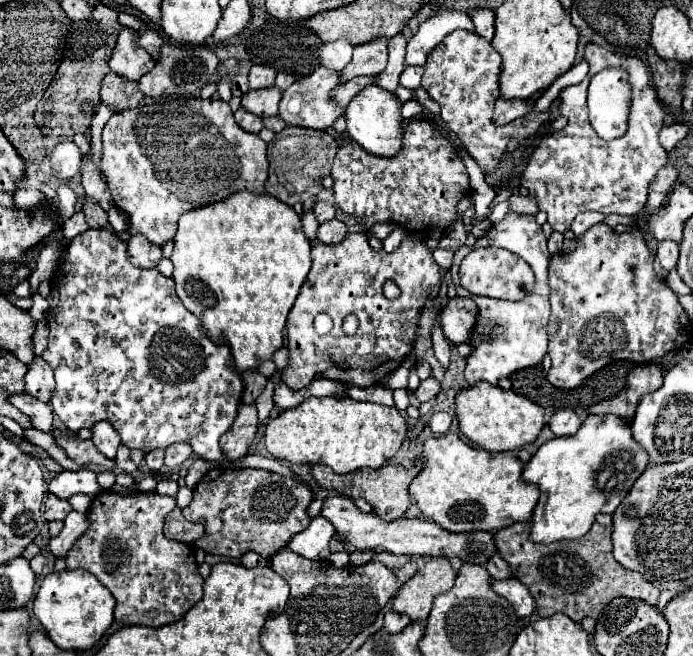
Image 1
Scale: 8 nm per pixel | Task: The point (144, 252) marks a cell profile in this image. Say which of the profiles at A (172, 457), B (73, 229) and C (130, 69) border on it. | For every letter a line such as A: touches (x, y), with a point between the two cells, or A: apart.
A: apart
B: apart
C: apart

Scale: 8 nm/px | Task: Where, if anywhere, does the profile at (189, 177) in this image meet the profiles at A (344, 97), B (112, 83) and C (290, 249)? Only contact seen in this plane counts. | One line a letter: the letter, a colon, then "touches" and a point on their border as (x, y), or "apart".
A: apart
B: touches (128, 107)
C: touches (212, 203)

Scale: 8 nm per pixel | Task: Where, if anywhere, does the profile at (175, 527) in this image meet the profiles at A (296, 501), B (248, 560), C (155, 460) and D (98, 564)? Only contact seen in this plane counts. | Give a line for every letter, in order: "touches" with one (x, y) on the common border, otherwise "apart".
A: touches (193, 522)
B: apart
C: apart
D: touches (165, 534)

